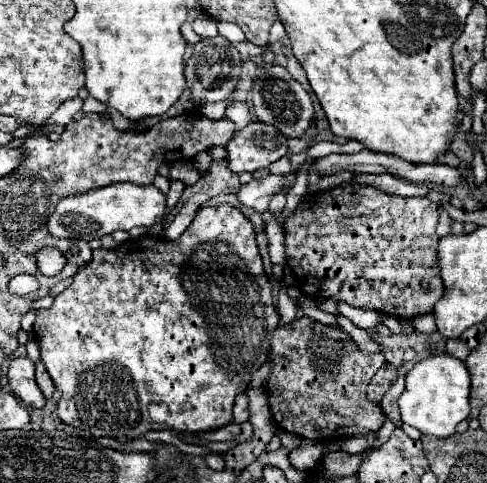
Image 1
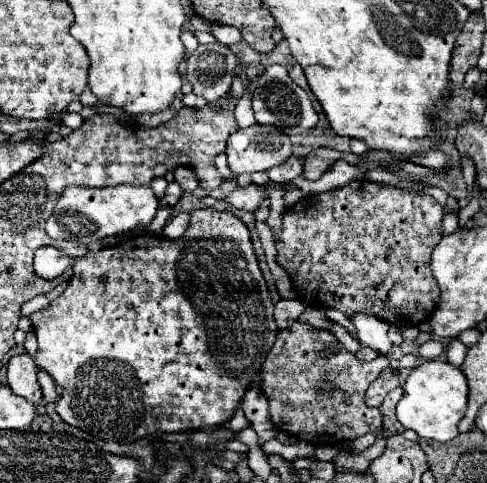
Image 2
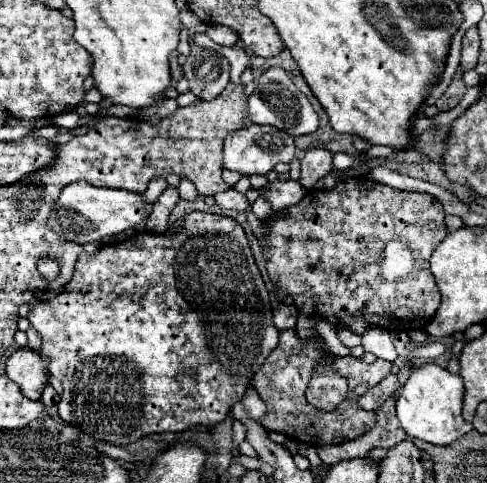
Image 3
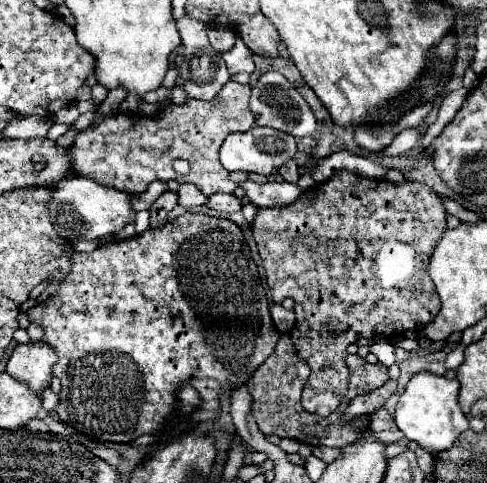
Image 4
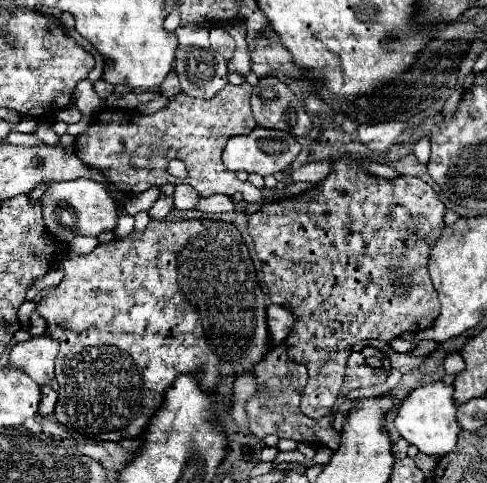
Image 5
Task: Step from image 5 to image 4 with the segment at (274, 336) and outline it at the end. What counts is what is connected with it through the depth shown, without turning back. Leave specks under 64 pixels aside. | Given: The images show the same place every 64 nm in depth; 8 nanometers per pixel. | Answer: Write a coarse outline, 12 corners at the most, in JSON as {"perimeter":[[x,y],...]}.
{"perimeter":[[280,304],[270,308],[274,328],[280,334],[290,332],[294,311]]}

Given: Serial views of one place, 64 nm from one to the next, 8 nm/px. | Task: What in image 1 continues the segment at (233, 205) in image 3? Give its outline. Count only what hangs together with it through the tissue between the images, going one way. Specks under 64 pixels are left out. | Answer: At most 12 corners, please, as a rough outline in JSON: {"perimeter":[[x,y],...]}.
{"perimeter":[[296,174],[250,180],[236,198],[258,212]]}

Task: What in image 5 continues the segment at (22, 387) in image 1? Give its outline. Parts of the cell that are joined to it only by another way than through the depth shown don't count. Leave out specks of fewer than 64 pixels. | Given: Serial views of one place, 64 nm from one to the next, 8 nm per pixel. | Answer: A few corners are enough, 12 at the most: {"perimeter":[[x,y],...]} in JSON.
{"perimeter":[[50,336],[16,344],[10,362],[46,386],[58,342]]}

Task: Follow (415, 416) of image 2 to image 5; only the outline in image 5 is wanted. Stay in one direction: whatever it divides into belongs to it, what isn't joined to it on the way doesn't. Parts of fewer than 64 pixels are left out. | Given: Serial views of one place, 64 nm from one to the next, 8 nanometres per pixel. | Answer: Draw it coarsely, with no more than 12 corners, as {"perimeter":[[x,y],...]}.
{"perimeter":[[414,388],[394,420],[422,454],[446,456],[462,430],[454,388]]}

